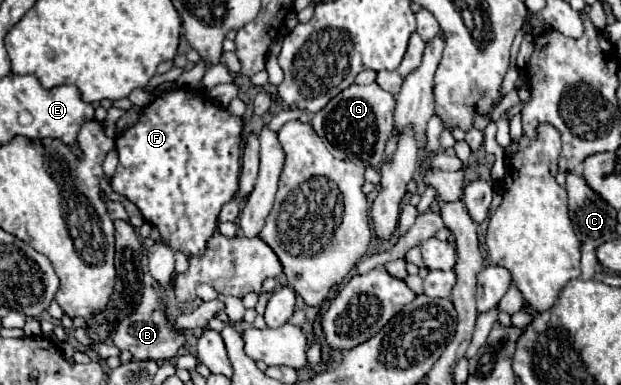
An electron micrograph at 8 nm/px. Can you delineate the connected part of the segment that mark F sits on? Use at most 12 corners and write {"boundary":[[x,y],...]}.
{"boundary":[[176,87],[114,141],[112,189],[202,257],[244,119]]}

